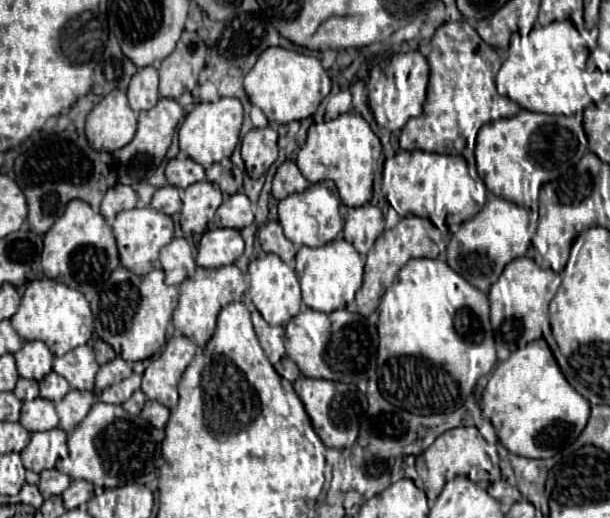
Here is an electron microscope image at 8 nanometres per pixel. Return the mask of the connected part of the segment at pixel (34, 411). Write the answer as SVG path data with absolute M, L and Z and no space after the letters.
M37 397L33 401L25 401L21 407L21 419L19 423L29 431L49 431L59 425L59 417L55 413L55 405L43 397Z

